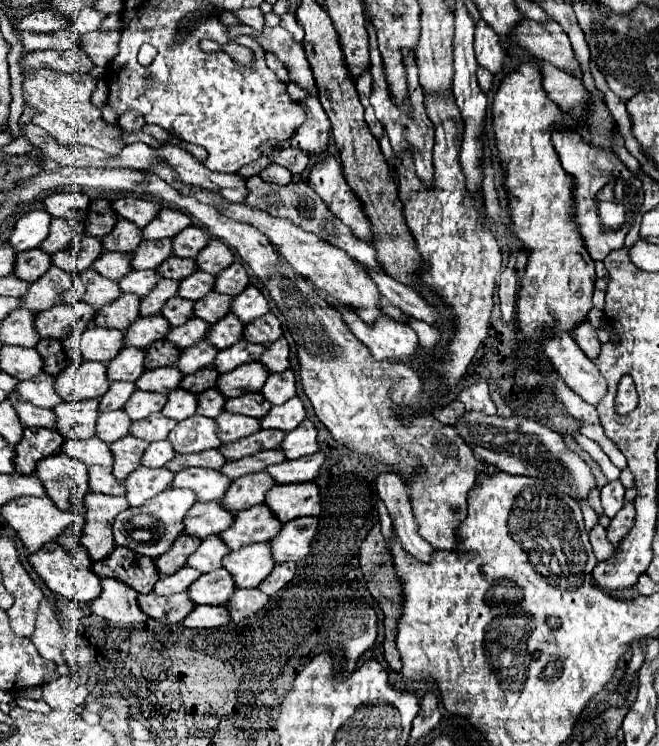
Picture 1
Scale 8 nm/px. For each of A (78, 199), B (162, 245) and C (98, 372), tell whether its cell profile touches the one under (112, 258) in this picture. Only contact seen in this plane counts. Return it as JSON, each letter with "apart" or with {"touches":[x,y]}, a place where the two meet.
{"A":"apart","B":{"touches":[130,261]},"C":"apart"}

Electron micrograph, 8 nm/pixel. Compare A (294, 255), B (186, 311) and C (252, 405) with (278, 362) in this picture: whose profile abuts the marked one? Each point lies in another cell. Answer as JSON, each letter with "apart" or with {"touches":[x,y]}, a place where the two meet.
{"A":"apart","B":"apart","C":"apart"}

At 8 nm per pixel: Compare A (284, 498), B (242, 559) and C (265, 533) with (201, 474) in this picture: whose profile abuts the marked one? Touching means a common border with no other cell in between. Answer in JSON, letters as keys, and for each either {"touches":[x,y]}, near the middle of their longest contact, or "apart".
{"A":"apart","B":"apart","C":"apart"}

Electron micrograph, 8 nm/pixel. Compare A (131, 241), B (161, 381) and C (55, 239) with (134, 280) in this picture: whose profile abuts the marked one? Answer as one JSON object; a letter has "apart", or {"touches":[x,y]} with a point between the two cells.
{"A":"apart","B":"apart","C":"apart"}

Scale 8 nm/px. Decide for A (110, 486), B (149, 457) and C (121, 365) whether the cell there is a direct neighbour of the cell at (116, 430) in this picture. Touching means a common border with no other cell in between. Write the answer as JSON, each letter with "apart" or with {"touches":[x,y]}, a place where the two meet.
{"A":"apart","B":"apart","C":"apart"}

